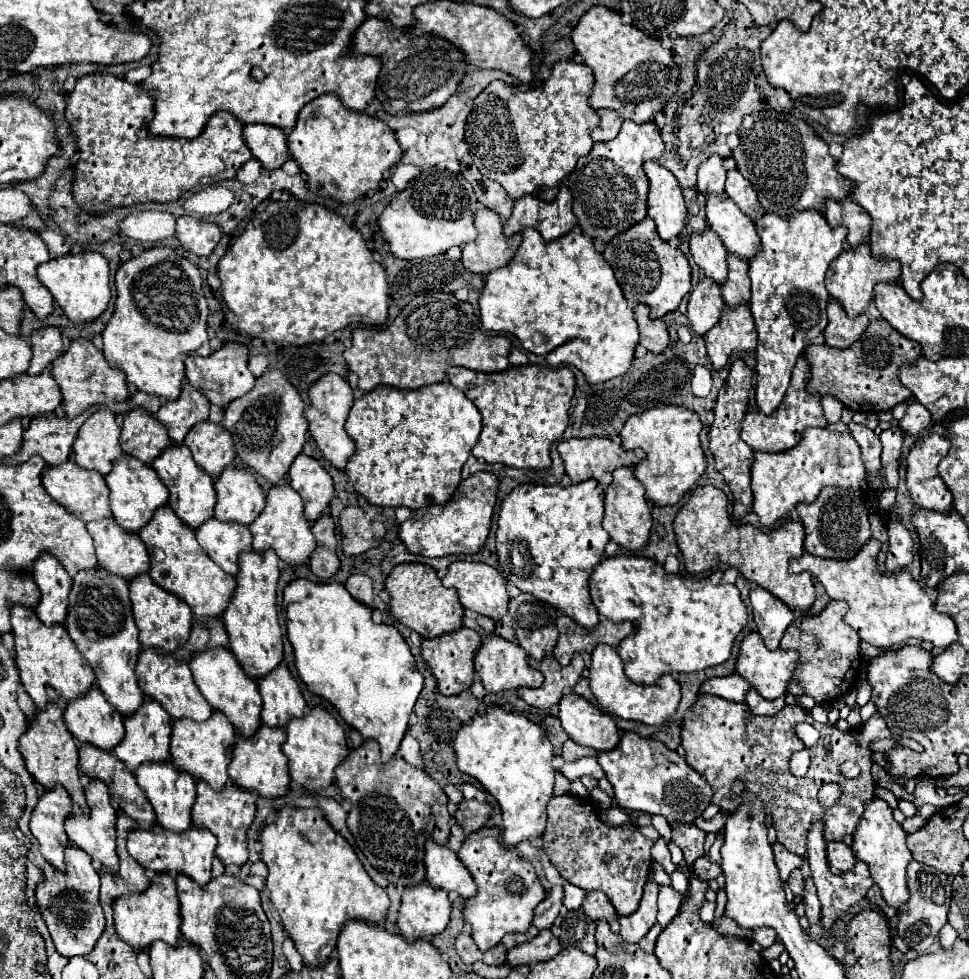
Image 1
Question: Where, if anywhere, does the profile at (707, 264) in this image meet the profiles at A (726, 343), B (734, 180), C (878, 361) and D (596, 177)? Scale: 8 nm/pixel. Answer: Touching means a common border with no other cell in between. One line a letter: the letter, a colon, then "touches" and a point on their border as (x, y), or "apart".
A: apart
B: apart
C: apart
D: apart

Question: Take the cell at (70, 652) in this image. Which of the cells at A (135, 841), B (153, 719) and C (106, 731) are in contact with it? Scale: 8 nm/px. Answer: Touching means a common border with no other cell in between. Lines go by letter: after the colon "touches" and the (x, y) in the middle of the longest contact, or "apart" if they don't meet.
A: apart
B: apart
C: touches (83, 695)

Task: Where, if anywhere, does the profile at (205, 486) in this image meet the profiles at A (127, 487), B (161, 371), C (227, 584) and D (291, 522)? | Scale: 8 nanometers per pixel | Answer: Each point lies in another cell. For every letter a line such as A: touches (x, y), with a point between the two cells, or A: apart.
A: touches (162, 483)
B: apart
C: touches (180, 518)
D: apart

